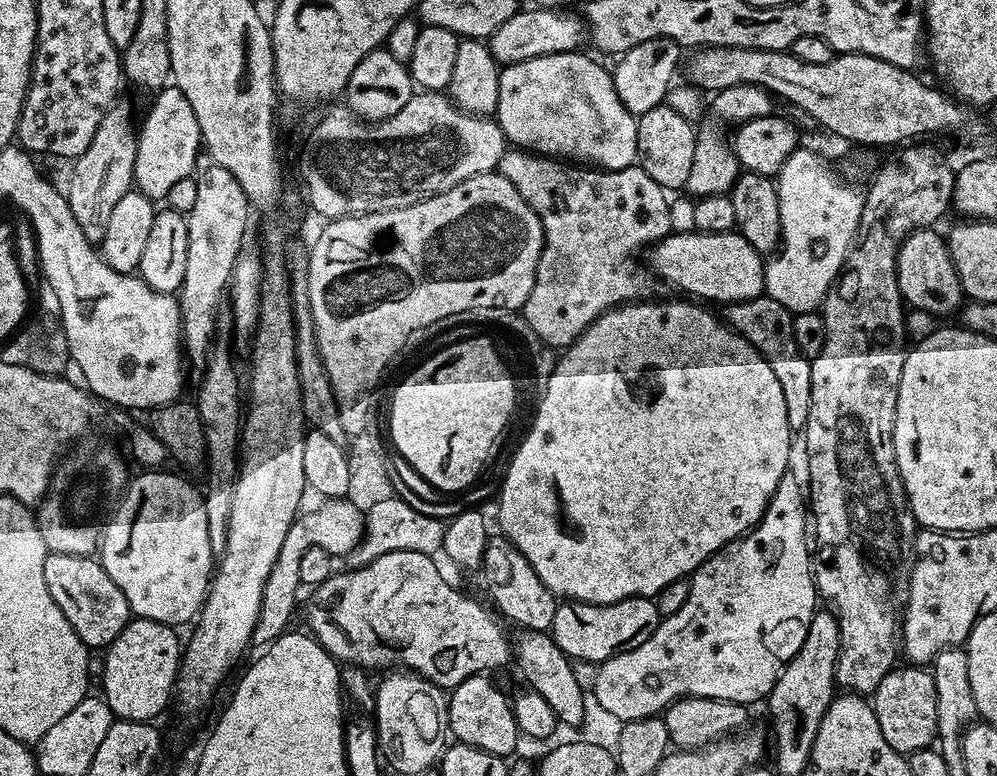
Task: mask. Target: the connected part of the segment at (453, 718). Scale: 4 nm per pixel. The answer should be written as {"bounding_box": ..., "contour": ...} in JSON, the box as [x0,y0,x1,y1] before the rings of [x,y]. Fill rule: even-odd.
{"bounding_box":[446,674,522,757],"contour":[[[488,674],[467,676],[457,688],[451,689],[448,697],[446,728],[456,735],[462,744],[469,744],[478,750],[486,750],[495,756],[511,757],[516,743],[522,740],[522,733],[516,724],[516,713],[511,699],[504,697],[504,692],[492,681]]]}

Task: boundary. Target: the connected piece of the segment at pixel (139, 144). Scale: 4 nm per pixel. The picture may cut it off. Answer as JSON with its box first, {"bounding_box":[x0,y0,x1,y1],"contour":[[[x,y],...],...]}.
{"bounding_box":[132,86,202,202],"contour":[[[165,86],[155,93],[156,101],[148,112],[148,117],[138,128],[136,142],[136,165],[132,171],[134,184],[139,191],[153,202],[160,202],[167,197],[174,182],[193,175],[202,152],[198,118],[194,118],[194,109],[186,102],[186,94],[175,86]]]}

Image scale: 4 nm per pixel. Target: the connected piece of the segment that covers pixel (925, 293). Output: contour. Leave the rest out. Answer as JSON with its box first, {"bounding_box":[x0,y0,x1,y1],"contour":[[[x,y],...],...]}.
{"bounding_box":[896,227,966,318],"contour":[[[935,227],[920,228],[900,241],[900,249],[896,255],[896,277],[905,305],[911,306],[915,311],[928,312],[931,316],[943,318],[950,315],[956,307],[959,309],[966,297],[960,279],[957,278],[952,256],[948,253],[945,237],[939,236],[936,231]]]}

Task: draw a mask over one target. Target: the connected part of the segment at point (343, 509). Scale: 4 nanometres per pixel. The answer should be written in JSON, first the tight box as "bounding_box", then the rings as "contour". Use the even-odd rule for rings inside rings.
{"bounding_box":[253,498,364,646],"contour":[[[324,498],[317,508],[301,511],[286,534],[286,542],[282,542],[282,550],[278,550],[278,558],[274,562],[274,570],[270,570],[270,578],[266,578],[266,586],[262,590],[262,606],[258,614],[253,641],[260,646],[267,645],[284,635],[292,620],[292,611],[296,608],[296,595],[302,591],[298,562],[302,562],[302,554],[311,548],[327,548],[334,550],[335,555],[344,558],[352,552],[364,537],[364,515],[362,508],[351,504],[348,498]]]}

